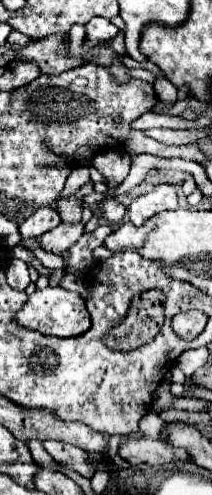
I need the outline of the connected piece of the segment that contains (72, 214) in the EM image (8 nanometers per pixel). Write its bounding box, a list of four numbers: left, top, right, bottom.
[57,181,93,223]

